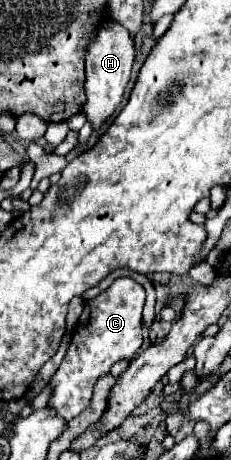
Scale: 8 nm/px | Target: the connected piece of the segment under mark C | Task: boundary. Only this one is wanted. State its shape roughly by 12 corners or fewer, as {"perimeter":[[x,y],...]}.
{"perimeter":[[129,277],[85,303],[49,383],[63,419],[143,343],[145,289]]}

